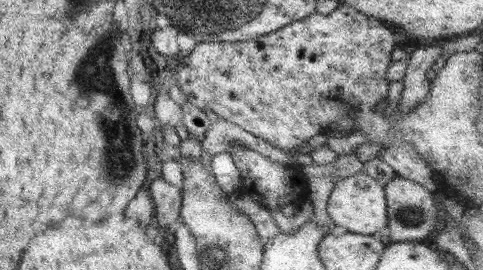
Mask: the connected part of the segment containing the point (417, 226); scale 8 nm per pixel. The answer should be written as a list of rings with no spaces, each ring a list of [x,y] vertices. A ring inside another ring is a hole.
[[[396,174],[384,187],[387,201],[387,226],[392,242],[430,241],[430,233],[438,228],[443,217],[443,210],[436,204],[434,195],[428,188],[416,180],[410,180]]]

